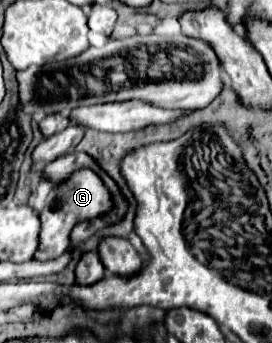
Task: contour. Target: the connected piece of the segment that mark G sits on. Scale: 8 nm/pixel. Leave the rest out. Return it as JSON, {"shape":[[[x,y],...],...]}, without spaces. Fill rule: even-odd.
{"shape":[[[80,170],[76,172],[68,182],[60,186],[50,186],[46,208],[40,214],[40,236],[38,236],[38,250],[34,254],[34,260],[46,262],[46,260],[56,260],[58,256],[64,254],[64,250],[70,244],[70,230],[74,228],[76,222],[96,218],[100,214],[106,214],[112,208],[112,198],[102,180],[90,172],[90,170]]]}

